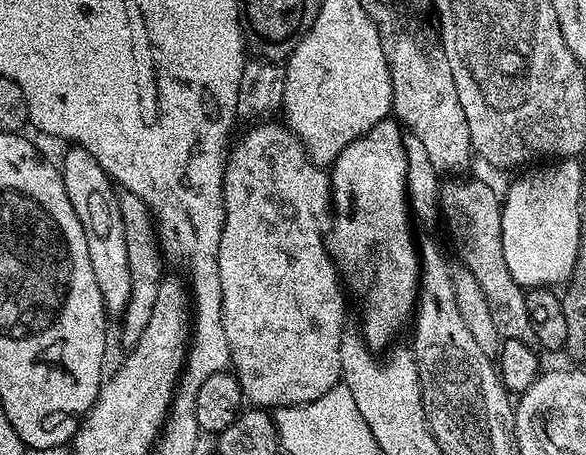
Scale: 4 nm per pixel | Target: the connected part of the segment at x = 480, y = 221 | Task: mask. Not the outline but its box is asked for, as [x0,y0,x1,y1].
[440,178,534,344]

